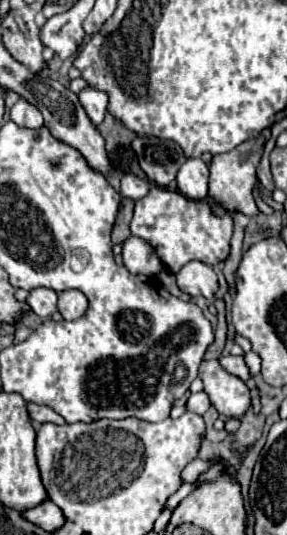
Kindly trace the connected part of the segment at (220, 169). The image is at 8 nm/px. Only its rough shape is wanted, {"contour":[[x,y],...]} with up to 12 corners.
{"contour":[[245,141],[211,161],[209,195],[229,211],[253,199],[263,149]]}

